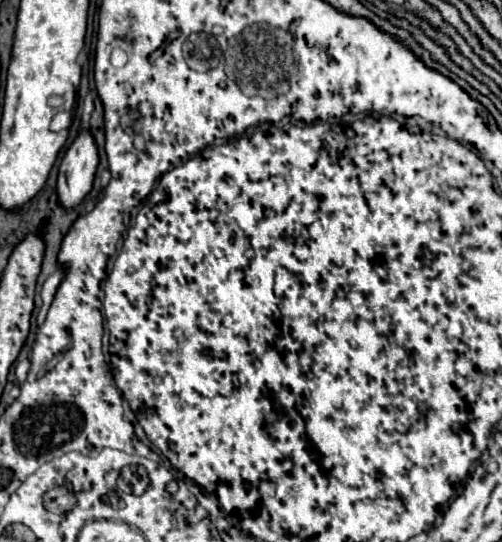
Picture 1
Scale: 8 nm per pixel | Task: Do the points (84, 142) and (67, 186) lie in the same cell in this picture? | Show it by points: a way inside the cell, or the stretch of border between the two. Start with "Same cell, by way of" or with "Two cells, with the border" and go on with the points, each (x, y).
Same cell, by way of (77, 166)

